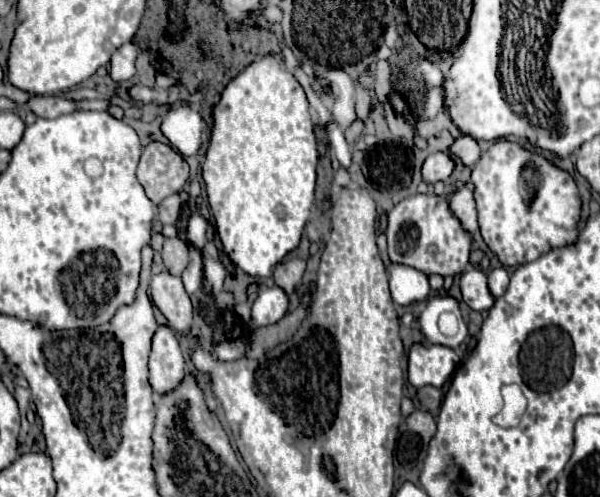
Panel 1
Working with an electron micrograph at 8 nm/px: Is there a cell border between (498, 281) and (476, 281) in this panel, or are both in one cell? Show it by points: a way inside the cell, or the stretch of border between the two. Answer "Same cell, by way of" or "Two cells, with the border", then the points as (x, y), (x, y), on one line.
Two cells, with the border (487, 274), (489, 290), (496, 299)

